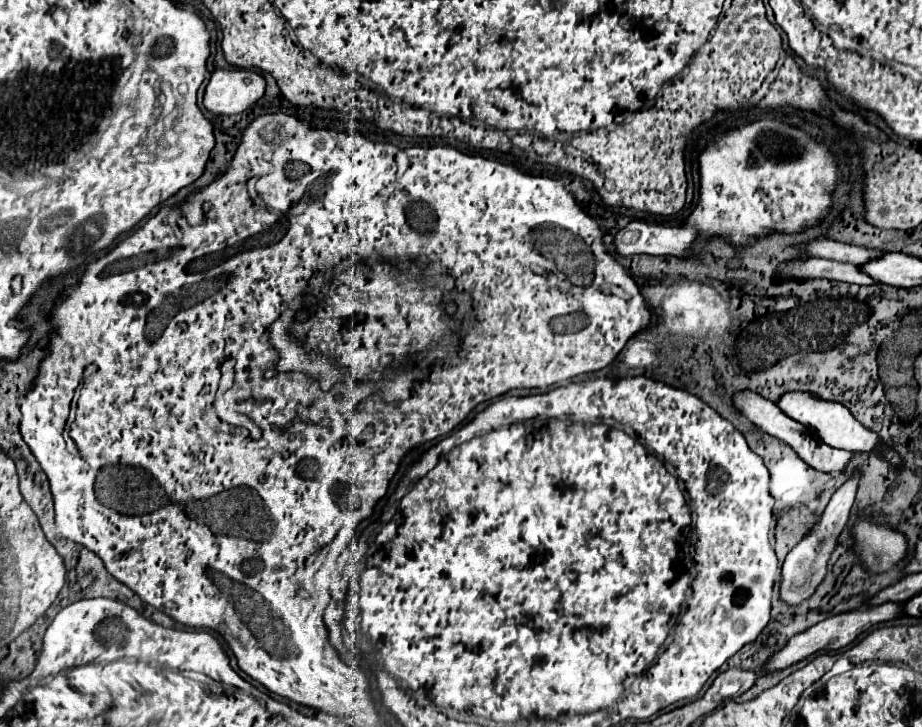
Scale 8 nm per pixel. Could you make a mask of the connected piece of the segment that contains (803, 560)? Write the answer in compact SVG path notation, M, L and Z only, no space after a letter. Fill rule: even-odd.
M856 468L850 478L834 492L830 504L826 506L824 514L822 514L822 520L818 524L818 528L814 528L810 532L808 538L804 538L784 560L784 566L782 566L782 588L780 588L780 596L786 604L800 604L802 600L806 600L808 596L812 596L812 592L816 590L816 586L822 582L824 574L826 574L826 562L830 558L830 552L834 548L834 542L838 538L838 534L842 532L842 528L846 526L848 522L848 516L850 516L850 508L854 504L854 498L856 498L856 490L858 490L858 482L860 482L860 476L862 472Z

